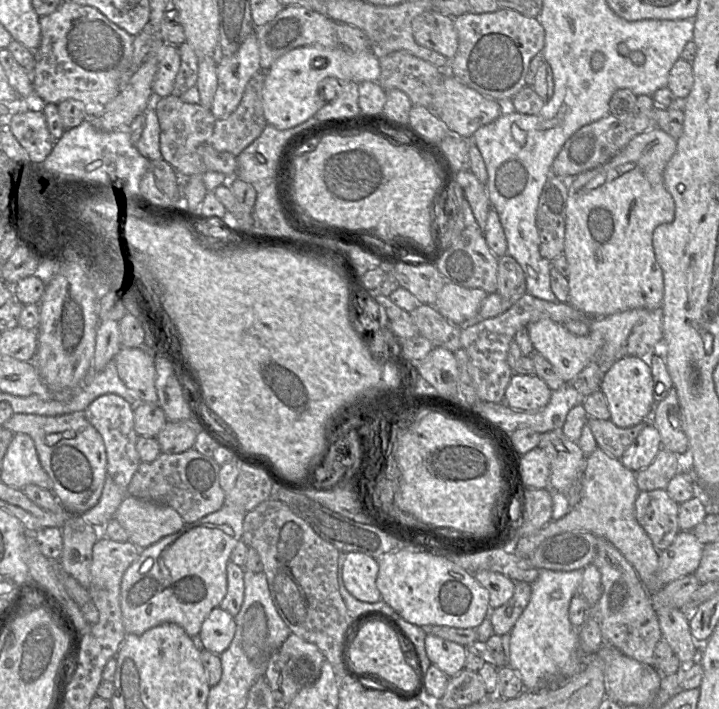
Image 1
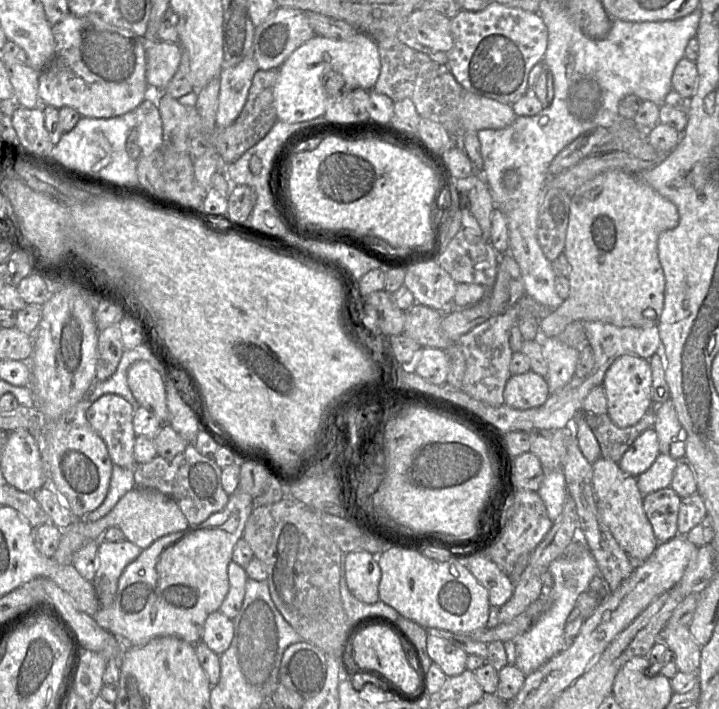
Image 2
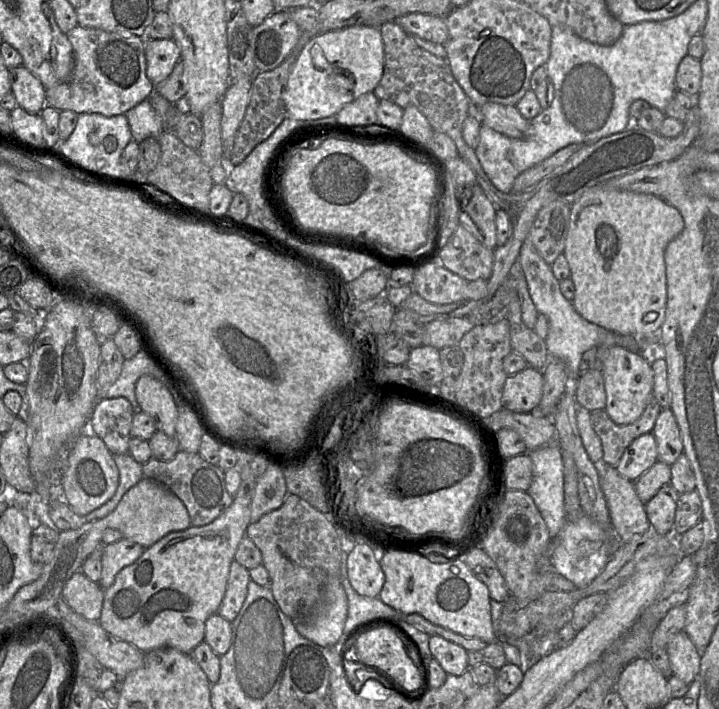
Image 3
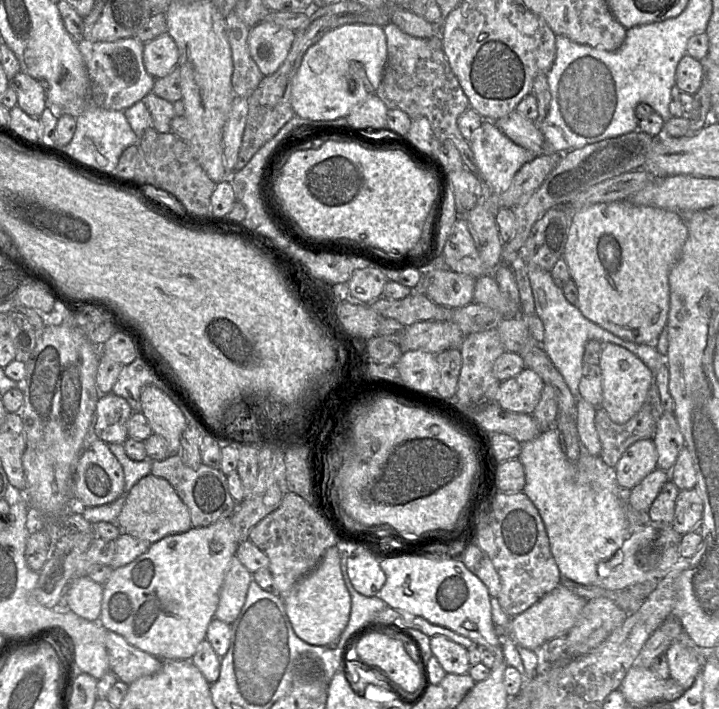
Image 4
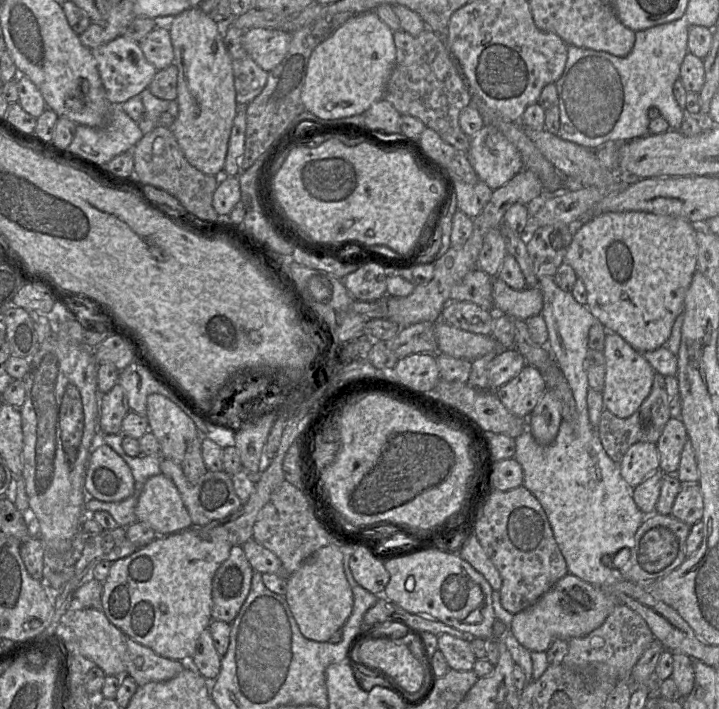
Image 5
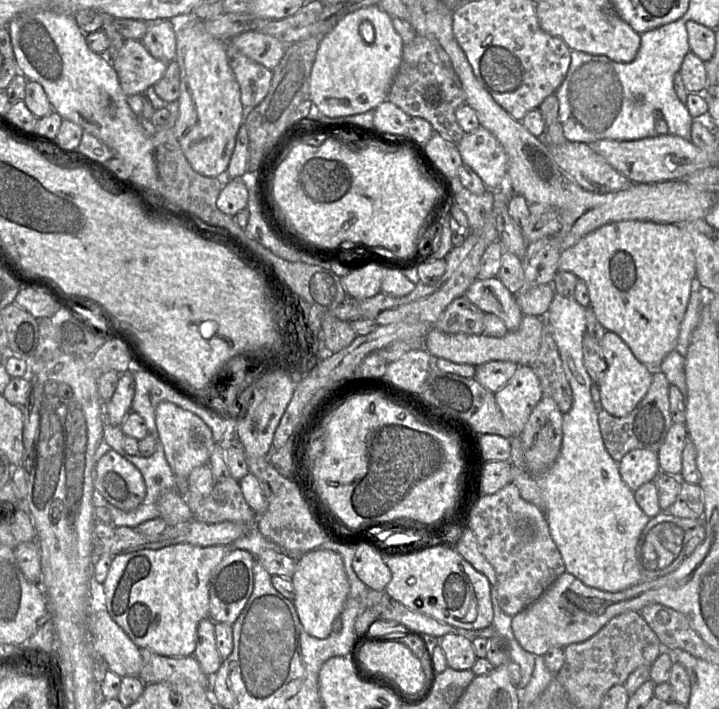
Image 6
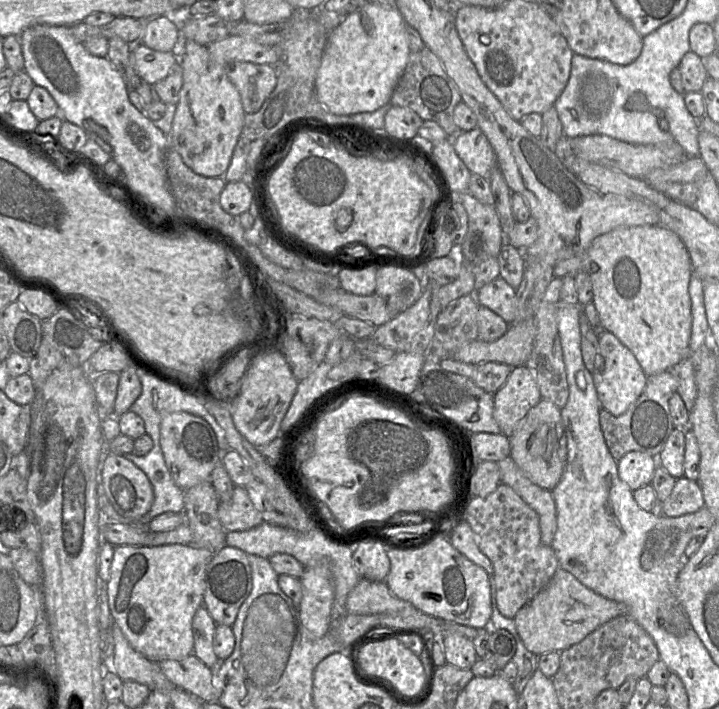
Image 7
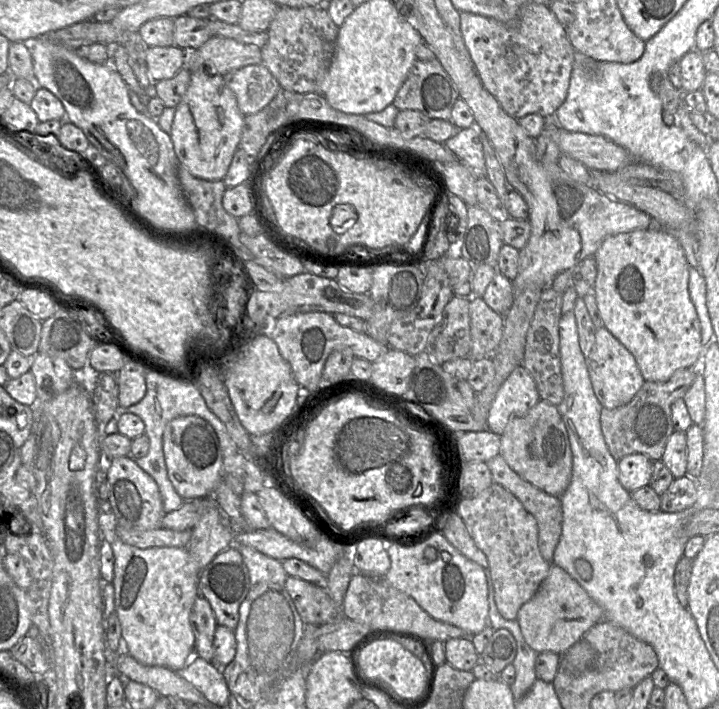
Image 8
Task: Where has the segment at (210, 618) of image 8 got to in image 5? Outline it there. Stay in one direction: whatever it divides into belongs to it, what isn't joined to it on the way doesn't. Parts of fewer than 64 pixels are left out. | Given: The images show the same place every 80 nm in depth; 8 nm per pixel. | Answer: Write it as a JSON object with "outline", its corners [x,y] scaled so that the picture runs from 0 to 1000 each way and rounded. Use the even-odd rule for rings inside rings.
{"outline":[[[285,887],[274,906],[264,938],[284,956],[300,959],[307,944],[309,927],[303,922],[291,887]]]}

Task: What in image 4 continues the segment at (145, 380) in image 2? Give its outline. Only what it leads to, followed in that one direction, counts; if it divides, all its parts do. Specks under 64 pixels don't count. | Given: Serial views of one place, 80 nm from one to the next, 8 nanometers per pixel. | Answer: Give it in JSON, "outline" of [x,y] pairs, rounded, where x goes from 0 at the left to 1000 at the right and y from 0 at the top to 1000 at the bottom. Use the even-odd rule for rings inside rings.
{"outline":[[[213,543],[200,544],[195,554],[197,583],[211,609],[232,623],[236,642],[249,639],[250,618],[260,592],[242,566],[228,551]]]}

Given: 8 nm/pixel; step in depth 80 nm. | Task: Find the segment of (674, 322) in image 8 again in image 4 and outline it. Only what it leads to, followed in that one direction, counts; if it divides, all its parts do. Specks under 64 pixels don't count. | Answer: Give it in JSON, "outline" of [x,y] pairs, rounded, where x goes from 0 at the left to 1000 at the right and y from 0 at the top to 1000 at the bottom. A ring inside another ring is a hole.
{"outline":[[[872,282],[826,288],[796,300],[783,364],[791,377],[794,394],[800,396],[804,405],[803,433],[818,451],[868,480],[889,485],[910,485],[928,460],[932,434],[930,385],[944,367],[955,334],[955,317],[942,300],[908,291],[887,291]]]}

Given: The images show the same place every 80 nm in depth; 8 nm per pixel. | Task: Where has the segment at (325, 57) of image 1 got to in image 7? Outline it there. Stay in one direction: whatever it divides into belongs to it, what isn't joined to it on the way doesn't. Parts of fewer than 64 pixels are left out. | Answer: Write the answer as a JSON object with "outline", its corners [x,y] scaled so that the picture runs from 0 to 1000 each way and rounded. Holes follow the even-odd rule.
{"outline":[[[508,3],[499,14],[488,18],[477,31],[474,31],[467,39],[458,45],[455,62],[452,65],[446,85],[446,92],[437,116],[437,138],[462,161],[470,164],[490,164],[501,159],[520,158],[531,150],[542,145],[544,137],[566,92],[569,78],[570,68],[565,49],[565,31],[555,14],[552,11],[533,10],[522,4]]]}

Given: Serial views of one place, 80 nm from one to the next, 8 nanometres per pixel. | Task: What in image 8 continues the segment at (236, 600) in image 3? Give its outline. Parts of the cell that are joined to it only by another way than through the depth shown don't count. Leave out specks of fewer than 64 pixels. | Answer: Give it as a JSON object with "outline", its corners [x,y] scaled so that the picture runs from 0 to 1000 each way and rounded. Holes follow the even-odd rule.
{"outline":[[[327,769],[317,772],[280,805],[277,835],[293,853],[303,883],[327,889],[332,874],[332,856],[346,834],[346,812],[335,780]]]}

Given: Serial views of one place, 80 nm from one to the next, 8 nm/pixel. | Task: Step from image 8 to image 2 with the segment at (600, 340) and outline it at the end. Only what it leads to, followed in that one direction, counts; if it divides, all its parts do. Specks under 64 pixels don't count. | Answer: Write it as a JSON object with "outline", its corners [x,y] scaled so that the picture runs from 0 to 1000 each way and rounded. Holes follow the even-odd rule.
{"outline":[[[880,499],[860,504],[844,520],[837,544],[844,561],[844,583],[861,604],[883,599],[910,571],[907,566],[907,522],[903,508]]]}

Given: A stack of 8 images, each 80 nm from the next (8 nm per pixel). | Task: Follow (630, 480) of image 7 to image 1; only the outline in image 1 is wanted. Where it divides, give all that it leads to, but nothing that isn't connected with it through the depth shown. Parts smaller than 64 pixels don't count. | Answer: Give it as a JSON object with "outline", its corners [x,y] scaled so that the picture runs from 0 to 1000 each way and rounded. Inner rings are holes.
{"outline":[[[904,594],[868,636],[862,649],[871,660],[885,667],[901,659],[919,632],[918,611]]]}

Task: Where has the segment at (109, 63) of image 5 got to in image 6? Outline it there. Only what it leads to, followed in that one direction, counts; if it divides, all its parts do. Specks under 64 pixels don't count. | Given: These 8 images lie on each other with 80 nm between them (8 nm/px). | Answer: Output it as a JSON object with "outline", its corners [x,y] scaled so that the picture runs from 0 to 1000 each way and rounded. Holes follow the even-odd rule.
{"outline":[[[172,55],[154,90],[175,135],[199,134],[225,110],[234,92],[210,79],[196,58],[182,55]]]}

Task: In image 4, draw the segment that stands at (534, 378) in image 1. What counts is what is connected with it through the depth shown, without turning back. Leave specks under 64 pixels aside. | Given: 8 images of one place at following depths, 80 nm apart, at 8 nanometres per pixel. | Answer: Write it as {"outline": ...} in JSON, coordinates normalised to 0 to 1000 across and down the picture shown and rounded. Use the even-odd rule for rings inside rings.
{"outline":[[[730,518],[718,530],[695,540],[691,568],[702,578],[740,585],[752,563],[757,543],[744,523]]]}

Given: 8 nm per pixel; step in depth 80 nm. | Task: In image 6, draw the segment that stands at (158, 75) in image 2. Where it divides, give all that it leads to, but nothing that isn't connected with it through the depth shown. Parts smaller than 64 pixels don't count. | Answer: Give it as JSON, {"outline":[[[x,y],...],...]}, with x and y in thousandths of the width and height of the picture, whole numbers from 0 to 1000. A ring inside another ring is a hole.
{"outline":[[[239,24],[206,32],[204,42],[196,61],[216,83],[235,89],[245,78],[245,41],[250,30],[263,24]]]}

